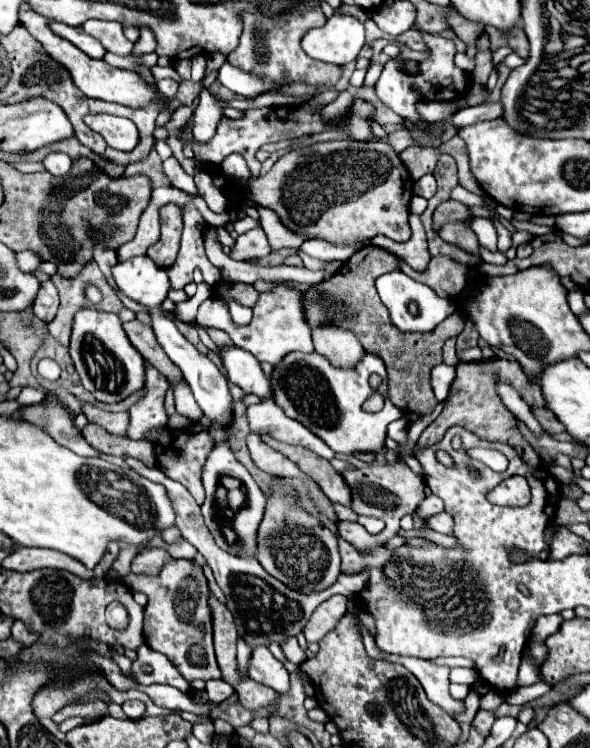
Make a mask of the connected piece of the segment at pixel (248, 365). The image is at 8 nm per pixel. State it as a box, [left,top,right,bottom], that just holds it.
[221,347,273,399]

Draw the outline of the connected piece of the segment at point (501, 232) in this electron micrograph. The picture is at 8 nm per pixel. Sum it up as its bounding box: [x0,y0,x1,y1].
[491,217,511,253]

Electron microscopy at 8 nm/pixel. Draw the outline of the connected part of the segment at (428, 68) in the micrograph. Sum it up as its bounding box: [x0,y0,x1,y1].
[375,35,469,123]

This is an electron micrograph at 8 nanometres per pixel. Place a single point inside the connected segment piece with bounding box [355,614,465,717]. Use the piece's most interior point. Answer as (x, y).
(435, 680)

